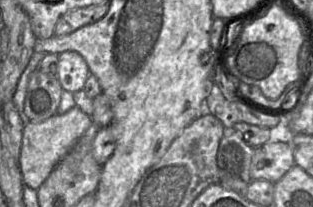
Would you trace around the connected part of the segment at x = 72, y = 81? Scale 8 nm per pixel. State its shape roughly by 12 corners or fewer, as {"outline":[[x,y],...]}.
{"outline":[[75,51],[58,54],[56,77],[63,90],[83,90],[90,74]]}

